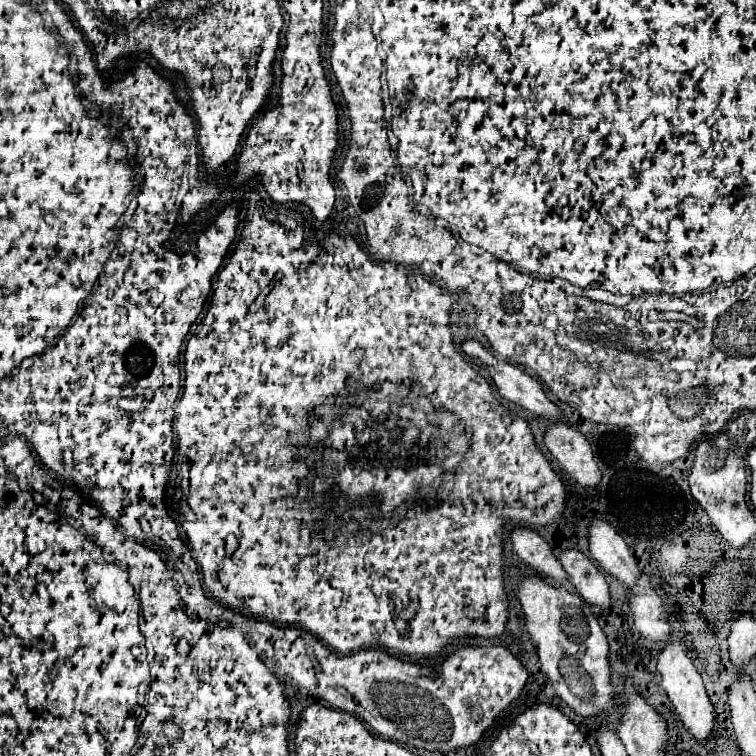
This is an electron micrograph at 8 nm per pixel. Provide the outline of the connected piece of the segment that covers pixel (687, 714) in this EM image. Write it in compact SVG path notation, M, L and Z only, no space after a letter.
M670 641L664 645L664 649L658 653L658 671L662 675L662 687L668 693L674 709L678 711L684 727L700 741L706 743L710 731L714 729L714 707L706 695L704 683L700 673L696 671L686 645L682 641Z

